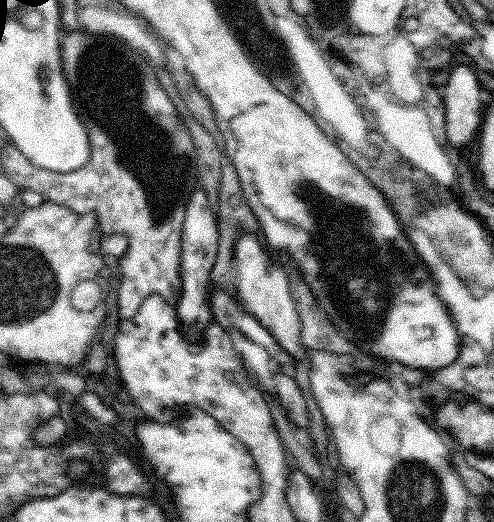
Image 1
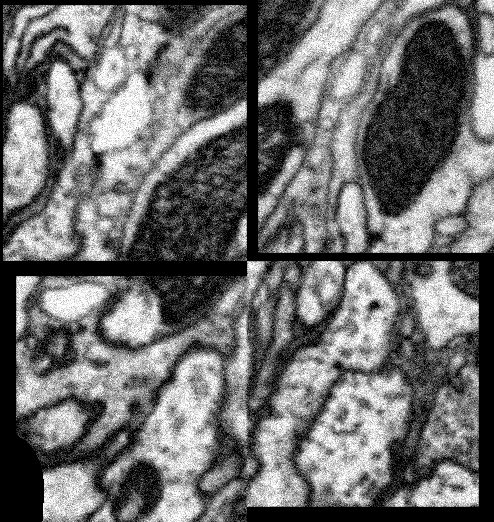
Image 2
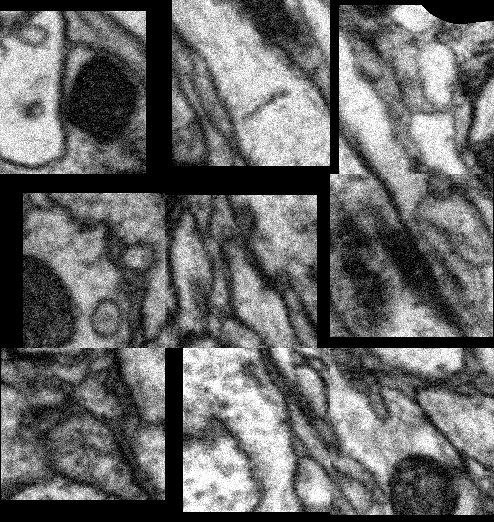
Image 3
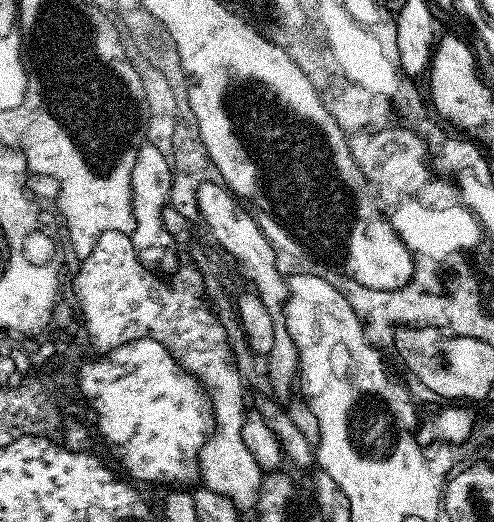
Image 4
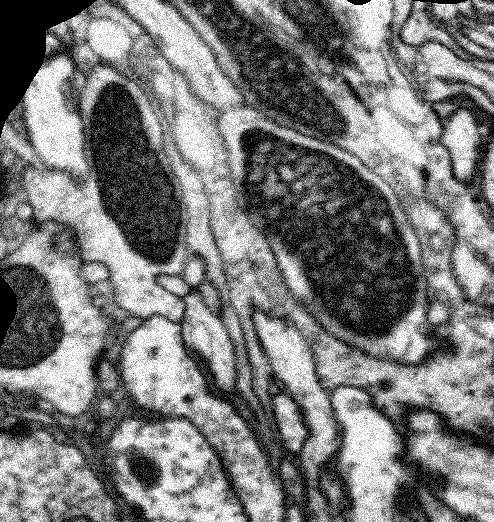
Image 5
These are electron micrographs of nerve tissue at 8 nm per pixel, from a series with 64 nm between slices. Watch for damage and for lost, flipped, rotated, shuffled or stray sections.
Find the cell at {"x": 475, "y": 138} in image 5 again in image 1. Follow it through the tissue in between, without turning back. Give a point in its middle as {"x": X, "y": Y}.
{"x": 462, "y": 92}

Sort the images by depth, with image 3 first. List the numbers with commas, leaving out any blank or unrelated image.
3, 1, 4, 2, 5

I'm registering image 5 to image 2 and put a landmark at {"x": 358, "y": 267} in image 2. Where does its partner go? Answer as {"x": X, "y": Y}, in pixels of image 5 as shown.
{"x": 169, "y": 318}

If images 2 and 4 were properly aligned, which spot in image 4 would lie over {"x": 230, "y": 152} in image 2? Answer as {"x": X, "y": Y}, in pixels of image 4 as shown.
{"x": 259, "y": 98}

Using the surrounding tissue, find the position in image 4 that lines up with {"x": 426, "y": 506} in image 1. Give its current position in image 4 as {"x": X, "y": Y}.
{"x": 388, "y": 437}

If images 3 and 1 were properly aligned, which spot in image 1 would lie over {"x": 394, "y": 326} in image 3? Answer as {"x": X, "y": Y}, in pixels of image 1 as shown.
{"x": 389, "y": 326}

